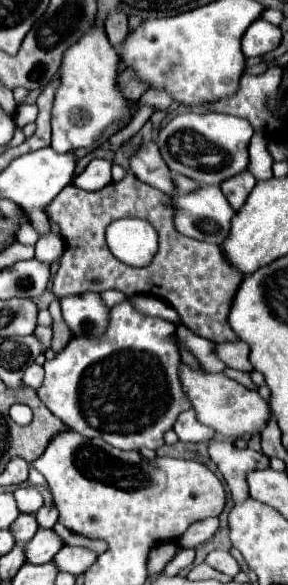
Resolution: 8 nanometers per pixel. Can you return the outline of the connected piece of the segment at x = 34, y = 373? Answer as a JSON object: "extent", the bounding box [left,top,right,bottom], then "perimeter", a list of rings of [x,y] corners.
{"extent":[24,364,44,390],"perimeter":[[[30,364],[26,368],[26,372],[24,372],[24,384],[30,386],[30,388],[34,388],[34,390],[38,390],[40,384],[42,384],[42,380],[44,380],[44,368],[38,366],[38,364]]]}

